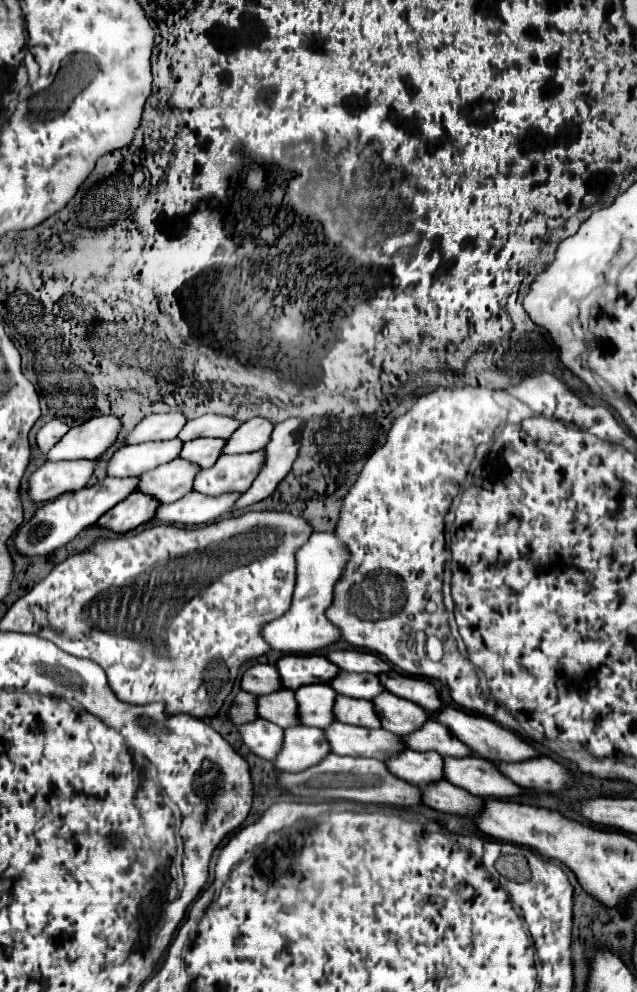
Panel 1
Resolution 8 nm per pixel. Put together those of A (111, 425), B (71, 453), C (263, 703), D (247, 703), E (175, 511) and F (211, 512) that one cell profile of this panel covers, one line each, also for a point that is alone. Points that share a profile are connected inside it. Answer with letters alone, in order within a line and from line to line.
A B
C
D
E F

